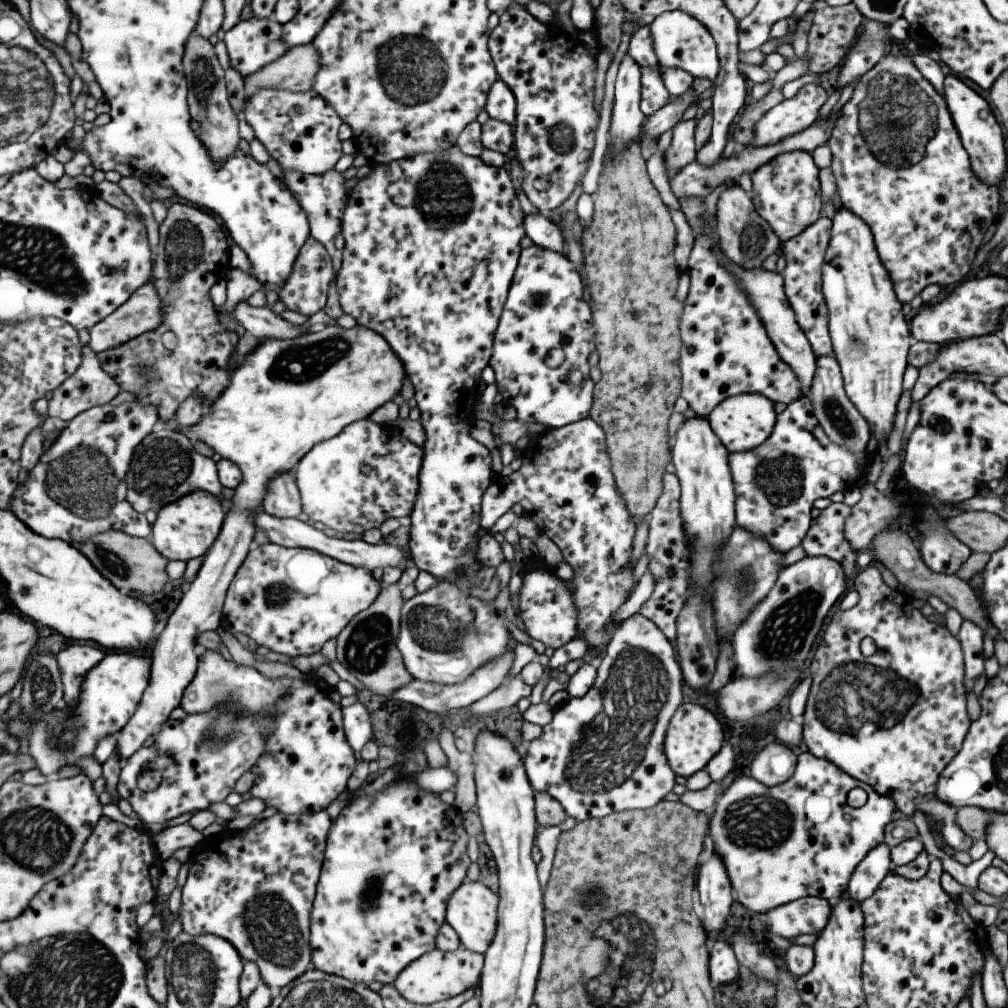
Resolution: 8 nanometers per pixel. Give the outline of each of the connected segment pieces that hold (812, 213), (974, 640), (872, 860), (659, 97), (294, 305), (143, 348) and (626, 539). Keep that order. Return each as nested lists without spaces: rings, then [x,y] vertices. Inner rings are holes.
[[[795,150],[777,154],[750,175],[749,198],[753,209],[781,243],[797,236],[820,218],[823,203],[819,194],[818,174],[811,156],[807,152]]]
[[[962,620],[957,641],[960,643],[963,654],[964,674],[963,690],[964,695],[973,692],[973,685],[977,677],[984,672],[982,656],[982,635],[981,628],[975,626],[969,620]]]
[[[877,844],[855,868],[851,874],[843,898],[851,898],[861,904],[875,888],[881,884],[885,874],[891,871],[890,849],[884,844]]]
[[[645,68],[640,70],[640,100],[639,111],[647,118],[654,114],[661,106],[668,102],[669,94],[661,83],[661,71],[658,68]]]
[[[309,236],[301,246],[287,280],[279,288],[278,301],[285,305],[286,310],[310,317],[325,306],[326,286],[335,281],[335,276],[336,274],[333,274],[333,268],[331,268],[331,257],[317,240],[313,240]]]
[[[179,202],[166,209],[150,273],[151,284],[163,306],[161,324],[155,330],[95,354],[101,370],[121,391],[131,392],[143,406],[153,406],[163,422],[174,418],[177,406],[189,396],[199,396],[204,406],[217,400],[230,384],[229,360],[239,338],[219,324],[209,299],[209,288],[229,269],[227,235],[215,218],[202,209]]]
[[[585,417],[577,422],[569,423],[560,428],[549,429],[548,431],[541,432],[537,436],[531,437],[519,457],[521,459],[519,470],[515,470],[515,472],[511,471],[511,474],[507,474],[507,476],[494,476],[494,479],[490,482],[489,486],[487,486],[485,492],[483,492],[479,511],[480,529],[481,531],[487,531],[495,524],[496,520],[499,519],[503,513],[509,511],[514,504],[519,504],[519,506],[521,506],[523,515],[537,526],[537,530],[539,530],[541,534],[543,533],[553,544],[555,544],[561,552],[563,562],[569,565],[571,570],[573,570],[572,578],[563,581],[563,584],[567,586],[567,590],[571,592],[571,600],[573,600],[573,604],[575,604],[575,608],[577,608],[577,630],[575,630],[575,636],[572,638],[577,638],[577,640],[581,638],[581,640],[585,640],[587,650],[595,648],[597,654],[600,655],[605,646],[607,646],[607,642],[611,640],[615,628],[619,628],[617,622],[615,622],[615,624],[611,622],[613,614],[615,614],[615,612],[619,610],[619,606],[627,600],[627,597],[631,594],[636,585],[635,576],[633,576],[633,566],[631,566],[631,542],[633,542],[636,523],[634,522],[634,519],[631,518],[631,514],[627,512],[625,502],[621,500],[621,496],[619,496],[619,492],[617,492],[617,488],[615,487],[615,482],[613,482],[613,476],[611,476],[611,462],[609,461],[607,452],[605,452],[605,434],[591,418]]]

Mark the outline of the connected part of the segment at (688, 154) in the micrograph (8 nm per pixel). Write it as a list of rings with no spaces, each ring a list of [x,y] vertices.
[[[697,119],[680,120],[671,130],[671,143],[664,151],[663,161],[667,168],[681,170],[695,160],[694,129]]]

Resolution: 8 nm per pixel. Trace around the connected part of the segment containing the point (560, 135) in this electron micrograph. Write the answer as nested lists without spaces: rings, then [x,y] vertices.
[[[513,3],[498,17],[499,24],[488,34],[487,51],[498,79],[509,88],[515,100],[515,122],[511,126],[512,148],[515,150],[515,159],[523,168],[520,190],[537,213],[549,219],[550,211],[569,197],[589,166],[599,121],[599,112],[593,107],[595,57],[589,56],[577,37],[569,36],[555,22],[543,24],[535,20],[524,6]]]

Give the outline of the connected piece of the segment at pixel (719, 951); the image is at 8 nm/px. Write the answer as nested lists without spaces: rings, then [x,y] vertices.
[[[715,941],[708,953],[708,974],[712,989],[738,978],[739,964],[727,942]]]

